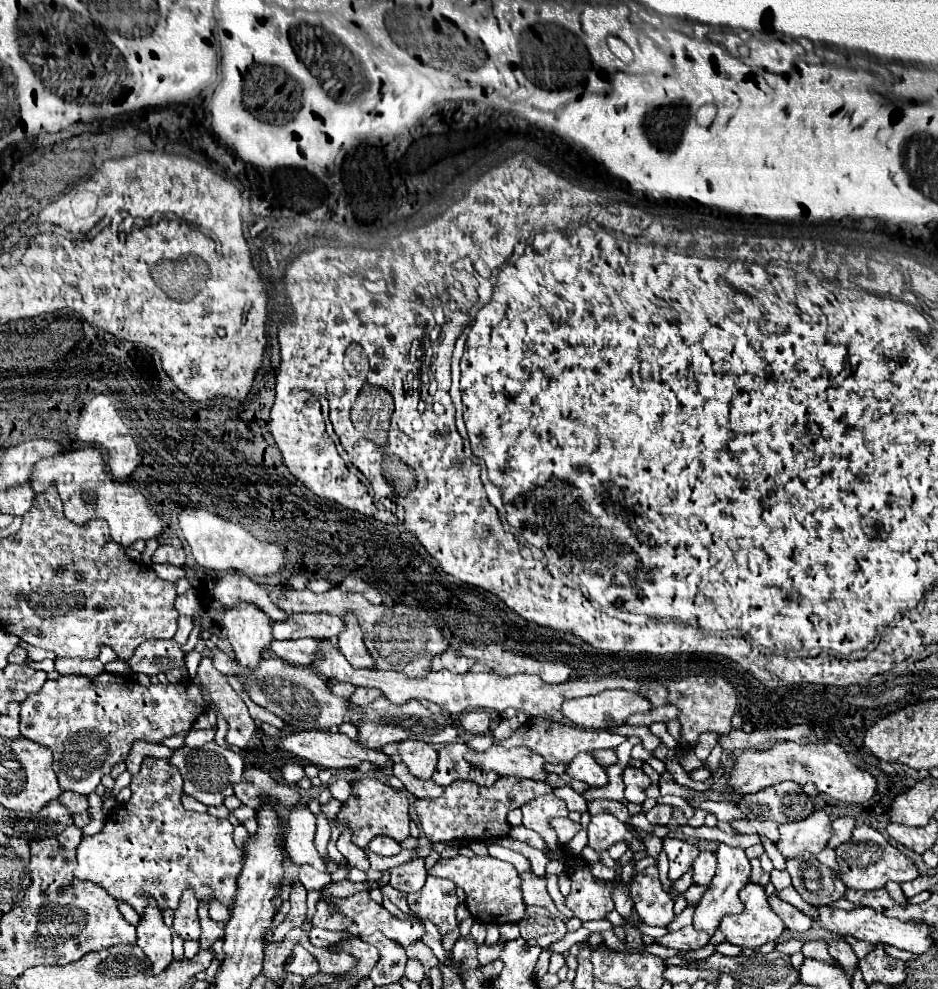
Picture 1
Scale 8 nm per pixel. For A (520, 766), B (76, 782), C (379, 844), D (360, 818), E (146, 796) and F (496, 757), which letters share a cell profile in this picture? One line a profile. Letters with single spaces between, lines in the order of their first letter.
A F
B
C
D
E

